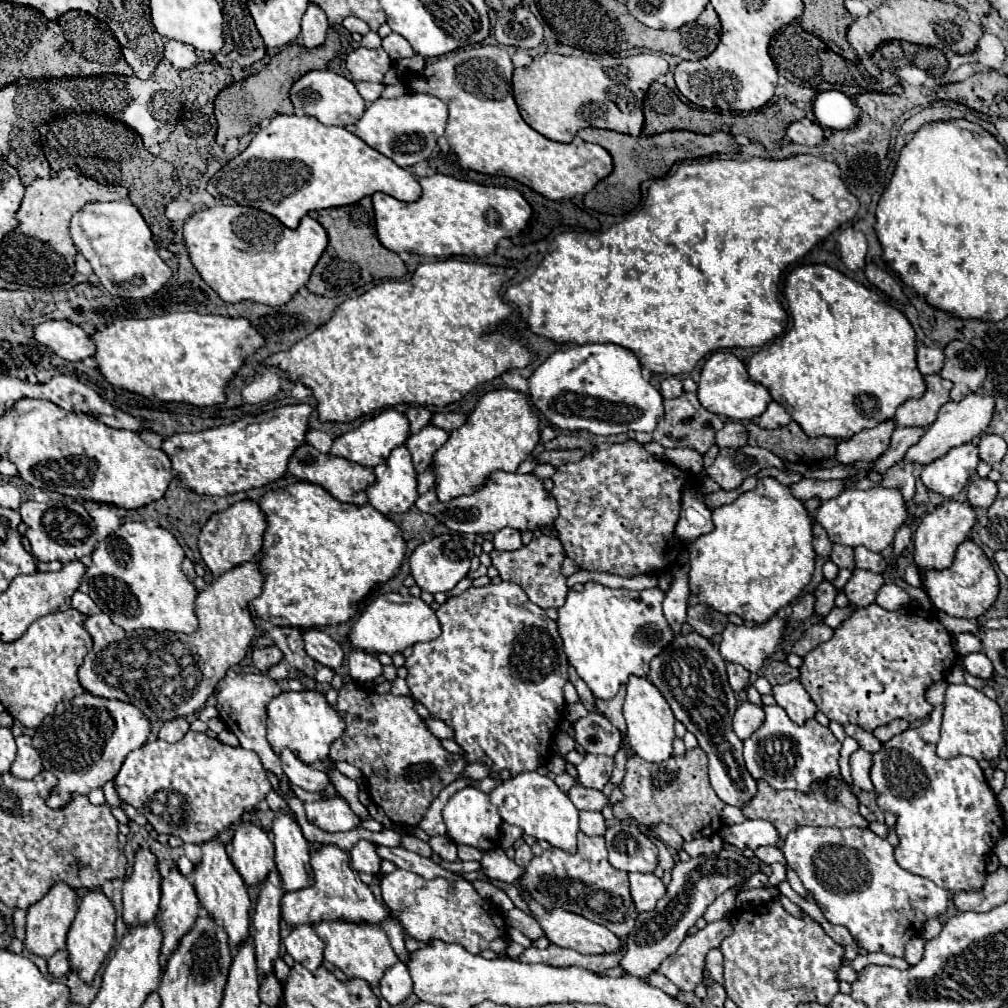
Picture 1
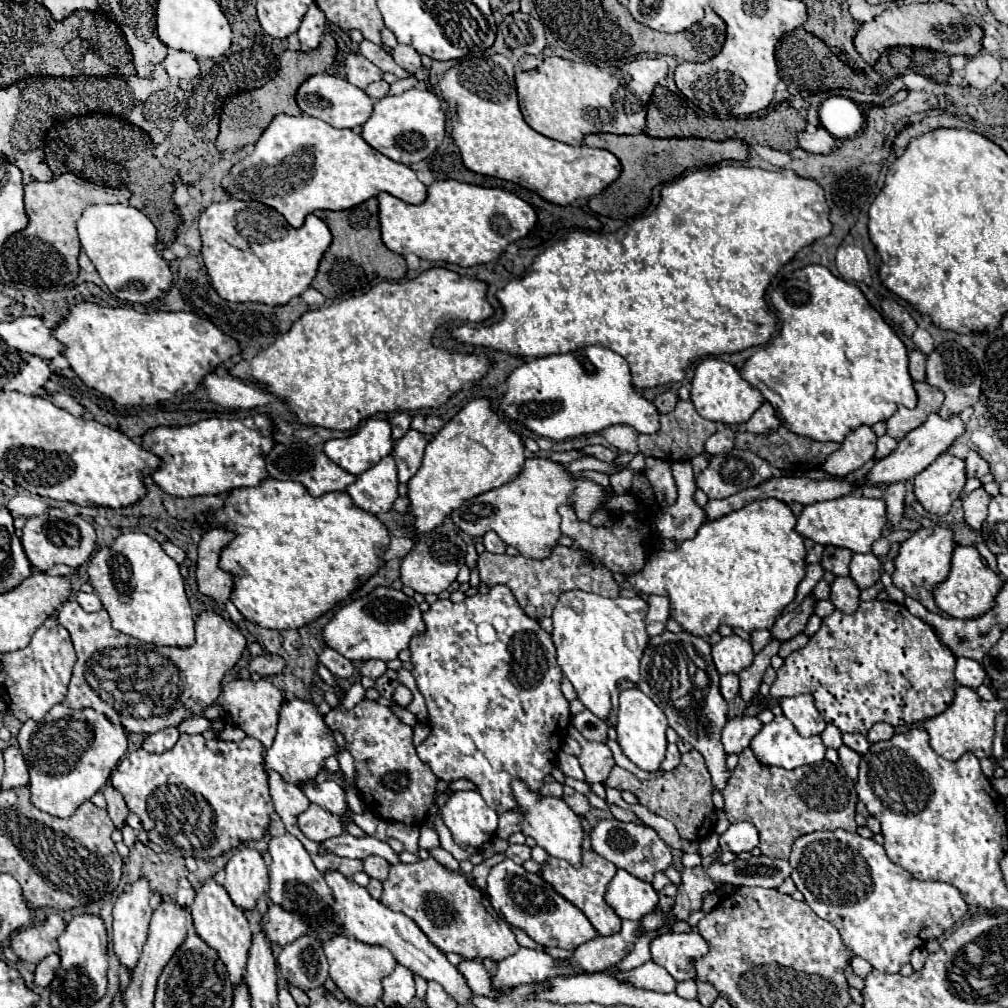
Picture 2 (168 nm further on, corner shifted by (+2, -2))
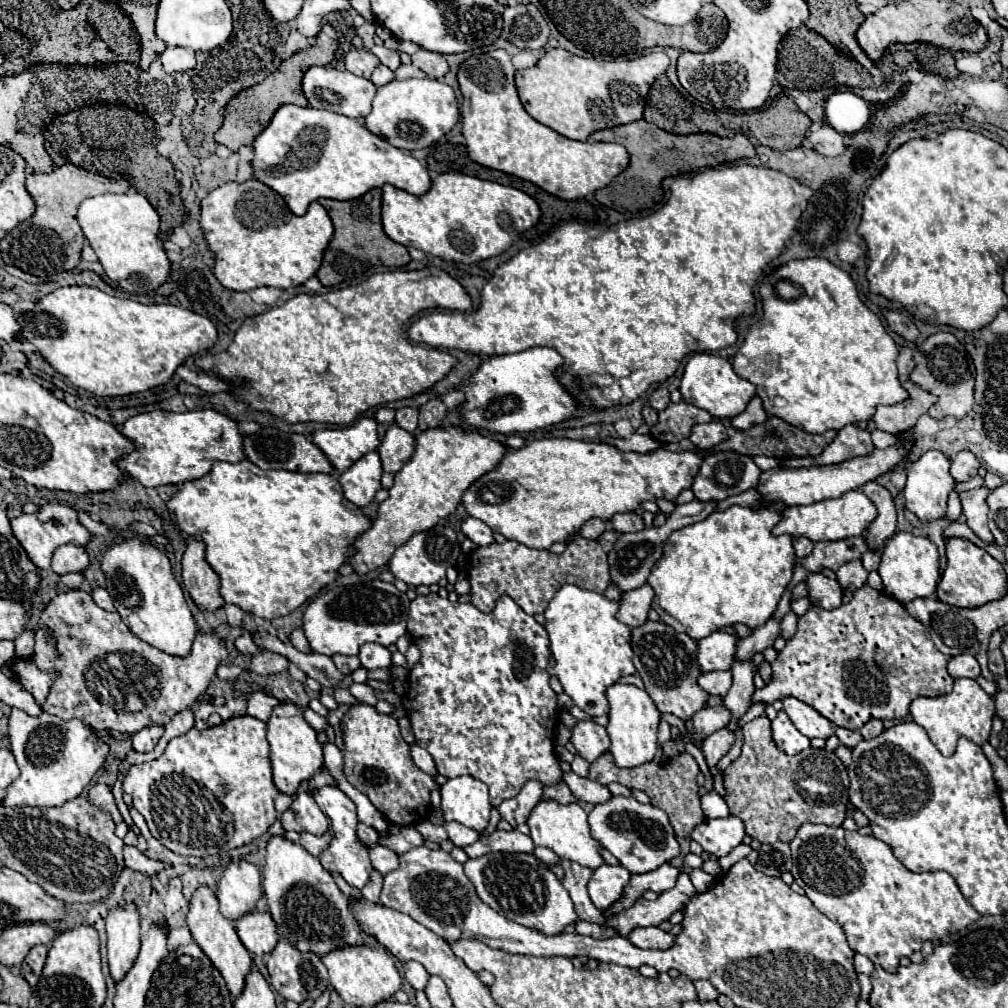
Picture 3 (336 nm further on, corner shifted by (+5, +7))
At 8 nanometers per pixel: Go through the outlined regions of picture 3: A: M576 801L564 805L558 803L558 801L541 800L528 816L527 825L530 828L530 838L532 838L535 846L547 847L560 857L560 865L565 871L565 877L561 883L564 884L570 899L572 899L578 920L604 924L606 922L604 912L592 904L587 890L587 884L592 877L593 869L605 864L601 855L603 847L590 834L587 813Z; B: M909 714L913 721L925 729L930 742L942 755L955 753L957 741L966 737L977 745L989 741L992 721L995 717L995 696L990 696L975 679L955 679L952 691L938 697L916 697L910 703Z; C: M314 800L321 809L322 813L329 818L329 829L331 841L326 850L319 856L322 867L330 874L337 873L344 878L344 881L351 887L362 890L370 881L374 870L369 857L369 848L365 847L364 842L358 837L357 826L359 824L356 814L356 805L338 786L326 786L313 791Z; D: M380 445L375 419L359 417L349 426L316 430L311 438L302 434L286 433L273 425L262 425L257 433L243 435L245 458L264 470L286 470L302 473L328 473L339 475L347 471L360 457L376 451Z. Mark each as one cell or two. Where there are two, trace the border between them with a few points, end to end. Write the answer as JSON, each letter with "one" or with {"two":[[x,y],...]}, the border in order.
{"A":{"two":[[561,860],[572,860],[592,870]]},"B":"one","C":"one","D":{"two":[[310,439],[325,456],[335,473]]}}

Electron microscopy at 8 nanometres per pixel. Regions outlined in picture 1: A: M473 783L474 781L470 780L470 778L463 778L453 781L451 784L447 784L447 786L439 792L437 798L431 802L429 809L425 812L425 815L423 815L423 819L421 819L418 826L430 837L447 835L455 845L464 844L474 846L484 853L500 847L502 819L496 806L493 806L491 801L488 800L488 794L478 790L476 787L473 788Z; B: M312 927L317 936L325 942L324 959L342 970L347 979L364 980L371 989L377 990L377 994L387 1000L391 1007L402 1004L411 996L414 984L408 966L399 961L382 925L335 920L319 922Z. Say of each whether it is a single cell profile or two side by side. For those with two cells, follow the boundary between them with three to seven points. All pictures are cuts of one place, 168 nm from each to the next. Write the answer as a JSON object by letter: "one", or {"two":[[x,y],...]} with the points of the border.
{"A":{"two":[[471,785],[469,784],[459,789],[443,805],[441,816],[446,834]]},"B":{"two":[[398,961],[380,977],[377,989]]}}

